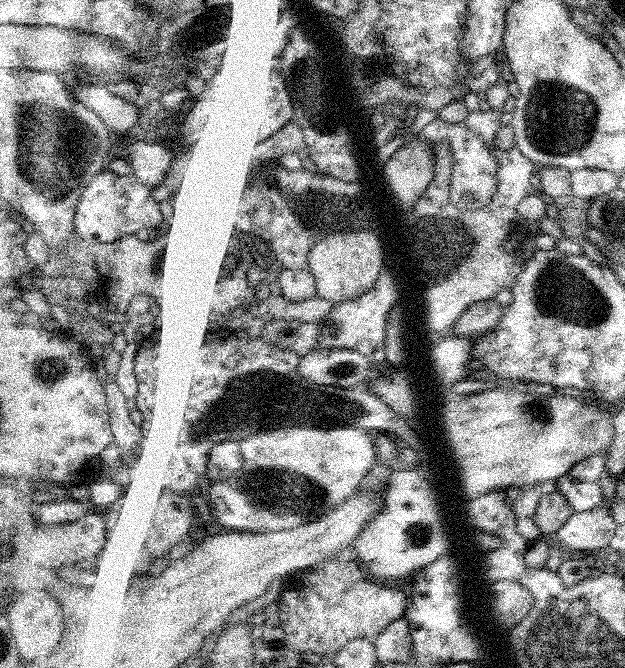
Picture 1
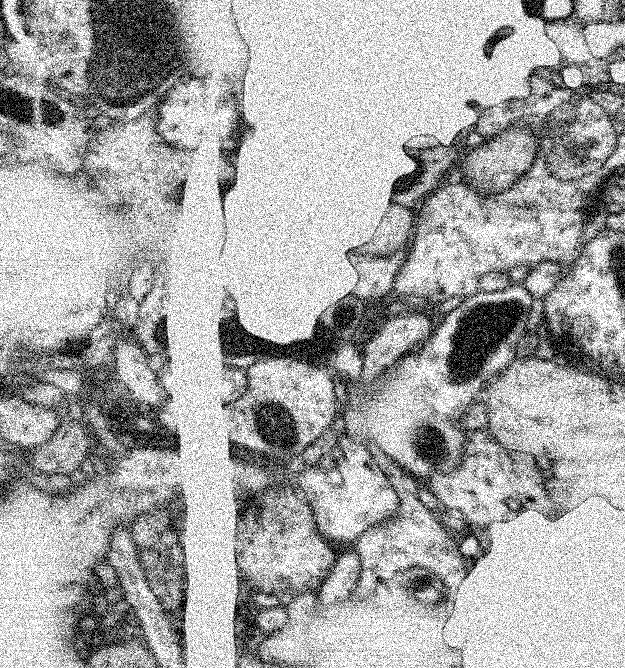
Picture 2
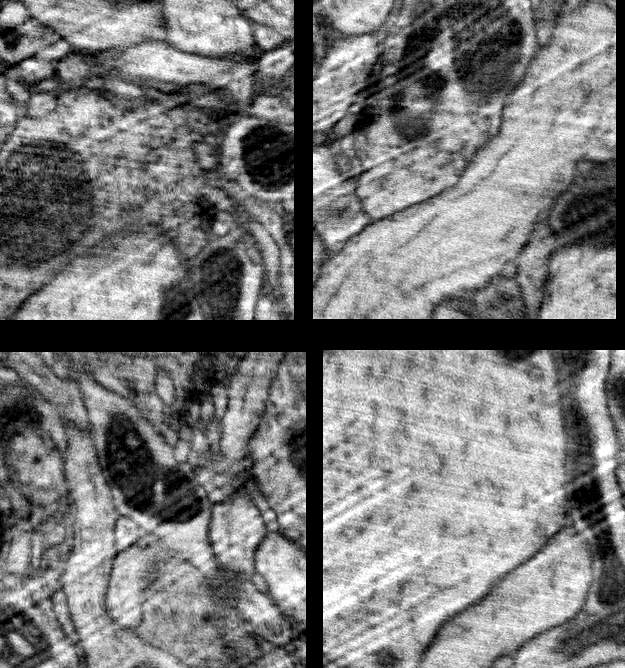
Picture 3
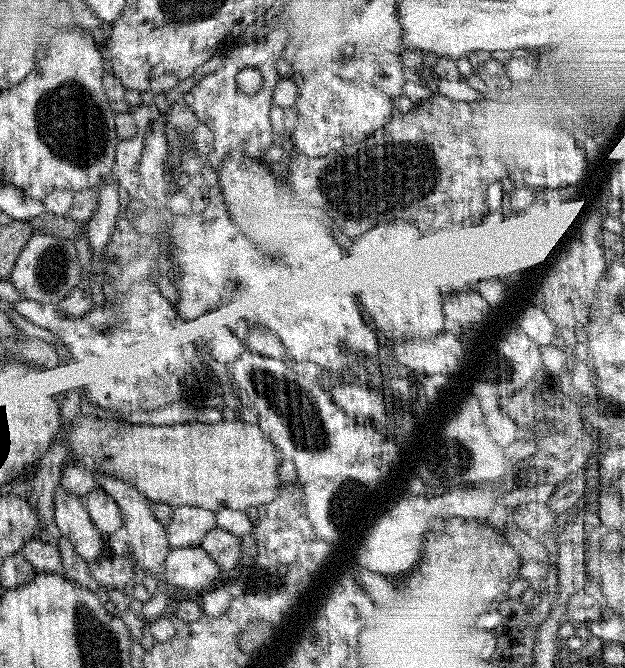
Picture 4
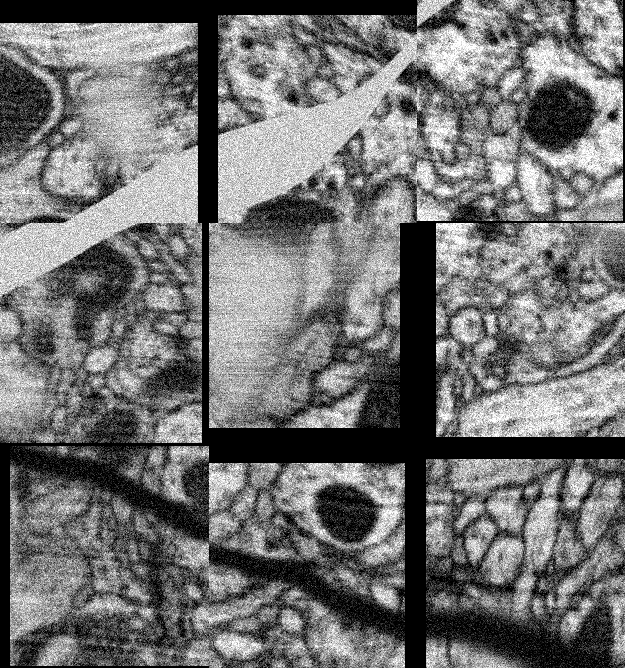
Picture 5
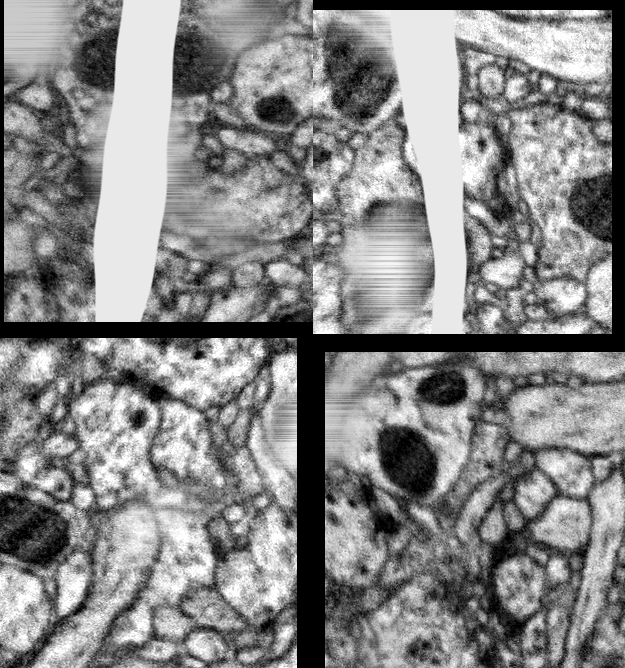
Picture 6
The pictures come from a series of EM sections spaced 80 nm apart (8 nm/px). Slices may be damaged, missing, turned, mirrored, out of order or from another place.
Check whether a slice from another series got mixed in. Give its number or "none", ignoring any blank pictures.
3

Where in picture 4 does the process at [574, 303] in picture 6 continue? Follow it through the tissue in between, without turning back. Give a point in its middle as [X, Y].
[465, 308]

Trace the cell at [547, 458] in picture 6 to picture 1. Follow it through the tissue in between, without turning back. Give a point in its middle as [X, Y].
[586, 497]

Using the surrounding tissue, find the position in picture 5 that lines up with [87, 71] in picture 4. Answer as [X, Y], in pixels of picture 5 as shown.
[536, 65]

